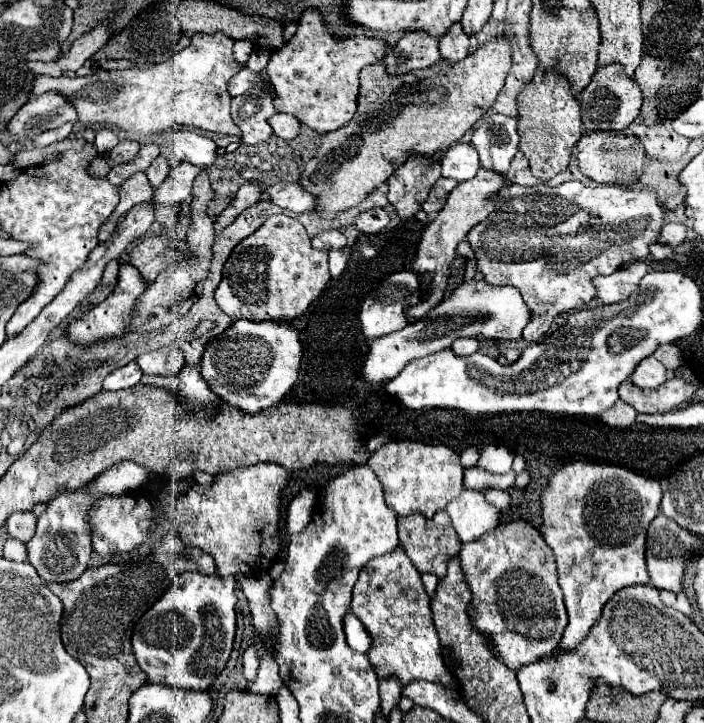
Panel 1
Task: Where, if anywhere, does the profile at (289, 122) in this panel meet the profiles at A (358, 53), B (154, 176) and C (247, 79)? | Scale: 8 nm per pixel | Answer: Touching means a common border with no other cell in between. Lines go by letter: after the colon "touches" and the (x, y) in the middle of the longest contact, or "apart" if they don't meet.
A: touches (292, 115)
B: apart
C: apart

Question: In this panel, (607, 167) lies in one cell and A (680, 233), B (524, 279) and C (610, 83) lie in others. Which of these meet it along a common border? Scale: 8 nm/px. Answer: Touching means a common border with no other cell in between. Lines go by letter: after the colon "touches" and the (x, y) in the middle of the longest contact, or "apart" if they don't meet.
A: apart
B: touches (615, 185)
C: touches (604, 130)

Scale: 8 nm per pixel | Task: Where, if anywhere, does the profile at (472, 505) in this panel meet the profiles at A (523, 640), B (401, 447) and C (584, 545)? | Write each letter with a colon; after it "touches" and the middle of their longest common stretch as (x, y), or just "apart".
A: touches (482, 535)
B: touches (453, 499)
C: apart

